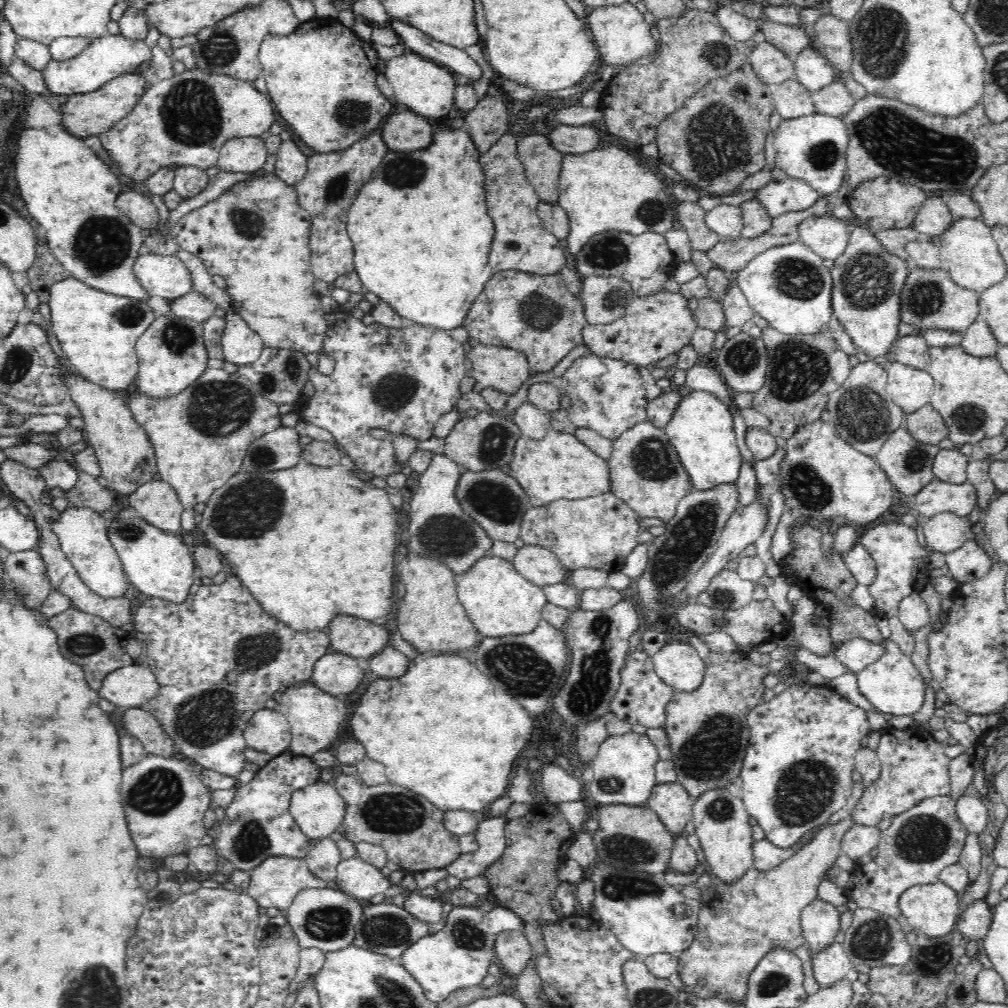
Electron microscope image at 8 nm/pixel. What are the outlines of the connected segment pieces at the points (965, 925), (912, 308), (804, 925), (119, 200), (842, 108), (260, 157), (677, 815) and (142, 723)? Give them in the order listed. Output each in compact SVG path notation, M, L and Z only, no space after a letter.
M980 899L957 916L956 928L966 941L982 940L985 937L991 921L990 908L985 899Z
M911 266L900 294L901 322L916 325L918 333L927 328L964 332L978 316L977 293L958 286L944 269Z
M816 898L800 913L801 937L813 956L834 944L834 937L840 929L840 911L836 906Z
M125 188L116 196L114 204L122 214L125 214L142 230L147 231L149 228L156 228L160 222L160 214L156 205L152 203L151 198L140 194L140 192Z
M838 75L834 79L834 82L830 82L828 86L824 86L824 88L813 92L811 96L816 112L828 116L842 118L852 110L855 103L850 90L846 88L844 82L841 82Z
M242 135L224 142L215 165L224 172L254 172L262 169L267 154L260 137Z
M676 780L655 783L649 794L646 806L659 817L673 834L685 834L686 823L692 820L693 797Z
M140 706L124 710L122 726L128 734L140 740L146 753L168 757L180 755L176 752L160 723L145 708Z

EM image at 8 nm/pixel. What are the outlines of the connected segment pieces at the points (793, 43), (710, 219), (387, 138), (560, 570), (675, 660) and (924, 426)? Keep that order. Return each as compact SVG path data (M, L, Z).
M768 19L759 23L759 31L766 37L766 42L791 57L811 46L808 29L778 24Z
M718 204L704 213L705 225L723 240L739 240L743 230L740 207Z
M409 111L389 114L379 132L388 151L404 152L427 147L434 128L427 118Z
M526 544L518 548L512 562L520 575L540 588L568 579L568 571L561 561L550 550L538 544Z
M666 641L651 659L656 675L674 690L691 691L704 678L705 662L689 642Z
M930 404L907 415L907 431L920 442L938 445L949 432L941 414Z

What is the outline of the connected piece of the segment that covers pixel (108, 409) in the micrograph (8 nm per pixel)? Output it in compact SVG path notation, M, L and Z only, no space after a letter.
M59 356L58 363L59 370L61 370L61 384L65 386L65 392L67 392L66 398L72 400L74 406L78 408L78 412L80 412L80 418L82 418L82 424L84 424L84 440L94 450L101 470L100 475L106 478L108 486L114 488L118 494L130 494L133 490L136 490L137 486L140 486L140 483L152 480L157 472L155 450L144 427L136 421L128 404L116 394L116 391L90 381L80 371L76 370L72 363L59 361Z

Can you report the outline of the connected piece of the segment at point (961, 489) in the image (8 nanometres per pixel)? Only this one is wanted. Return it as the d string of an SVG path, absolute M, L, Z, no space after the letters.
M932 479L914 495L914 504L922 518L951 512L966 517L976 506L975 488L967 480L961 483Z

